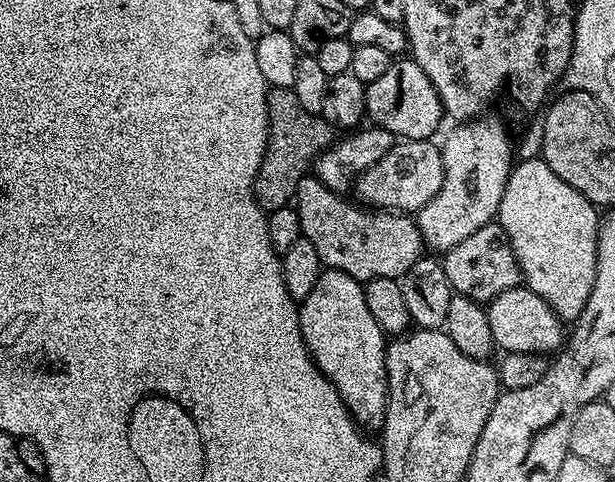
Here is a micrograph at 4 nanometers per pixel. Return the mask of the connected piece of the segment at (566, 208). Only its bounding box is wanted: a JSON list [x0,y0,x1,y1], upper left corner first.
[495,156,599,324]

